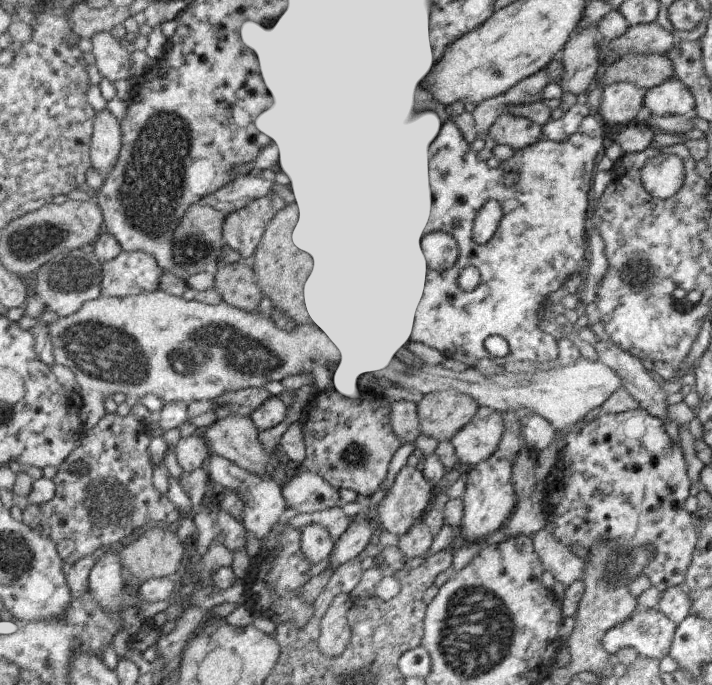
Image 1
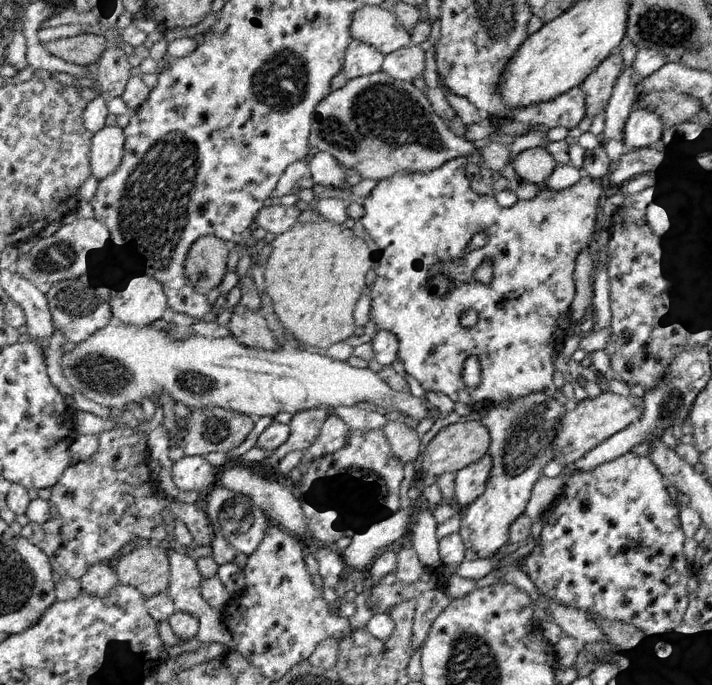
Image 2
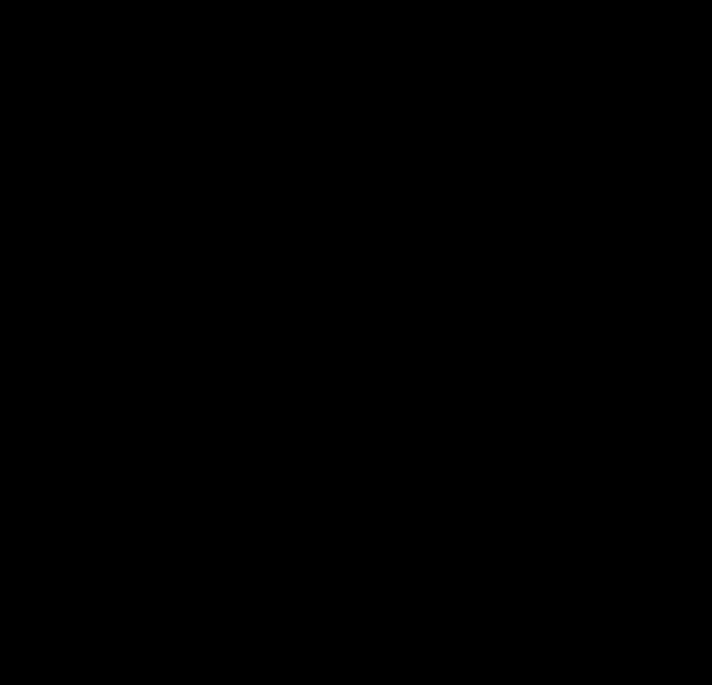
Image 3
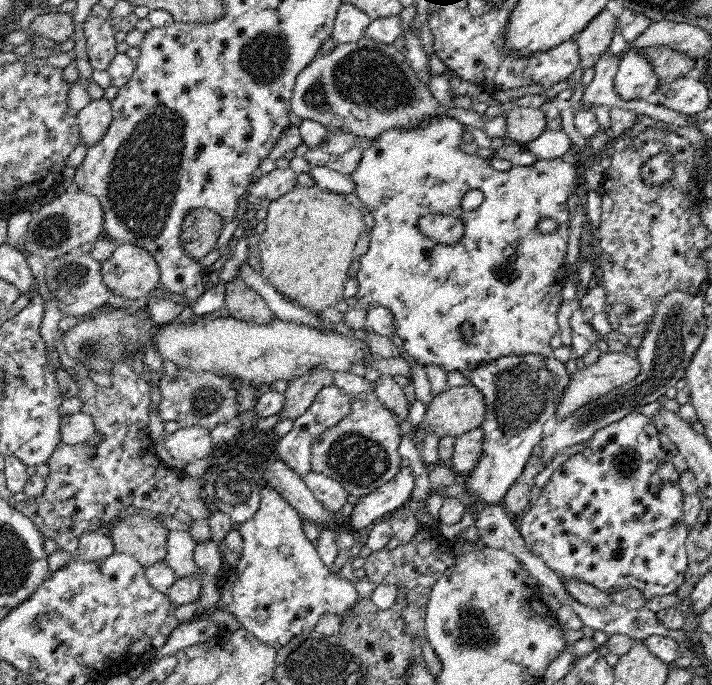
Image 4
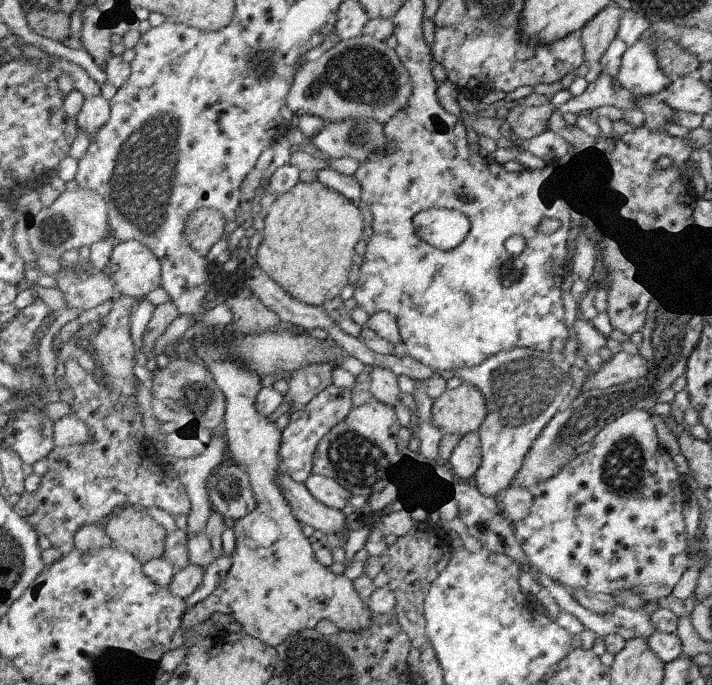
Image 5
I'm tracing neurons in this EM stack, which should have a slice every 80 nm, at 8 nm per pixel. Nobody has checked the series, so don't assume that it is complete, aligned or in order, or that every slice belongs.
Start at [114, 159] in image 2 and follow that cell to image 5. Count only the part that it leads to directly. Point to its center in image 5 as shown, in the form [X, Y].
[96, 112]

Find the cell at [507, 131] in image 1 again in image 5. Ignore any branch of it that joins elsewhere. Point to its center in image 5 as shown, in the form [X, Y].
[526, 122]

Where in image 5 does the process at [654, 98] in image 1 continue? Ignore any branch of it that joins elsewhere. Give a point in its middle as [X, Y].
[690, 94]

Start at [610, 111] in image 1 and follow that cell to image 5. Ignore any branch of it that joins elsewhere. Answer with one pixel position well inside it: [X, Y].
[640, 77]

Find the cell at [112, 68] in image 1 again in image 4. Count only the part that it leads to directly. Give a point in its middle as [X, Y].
[101, 46]

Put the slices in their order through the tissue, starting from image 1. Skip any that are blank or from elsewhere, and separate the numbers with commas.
1, 2, 4, 5

